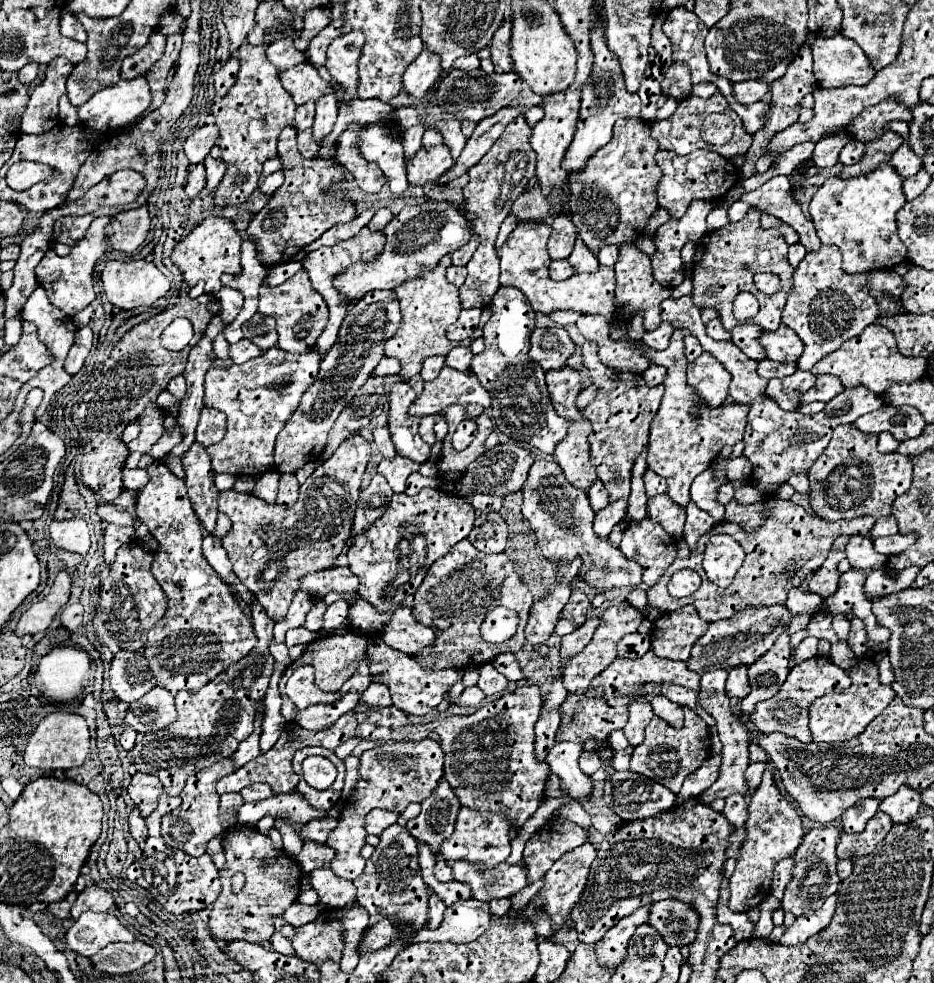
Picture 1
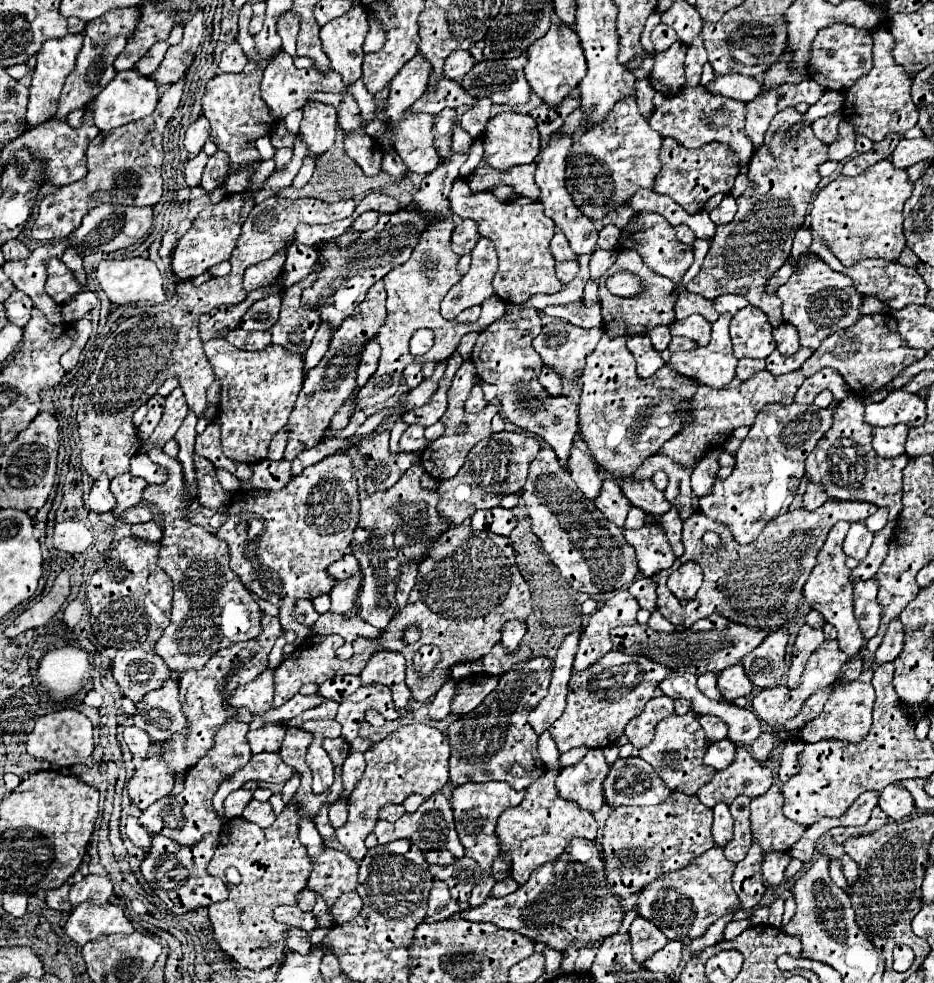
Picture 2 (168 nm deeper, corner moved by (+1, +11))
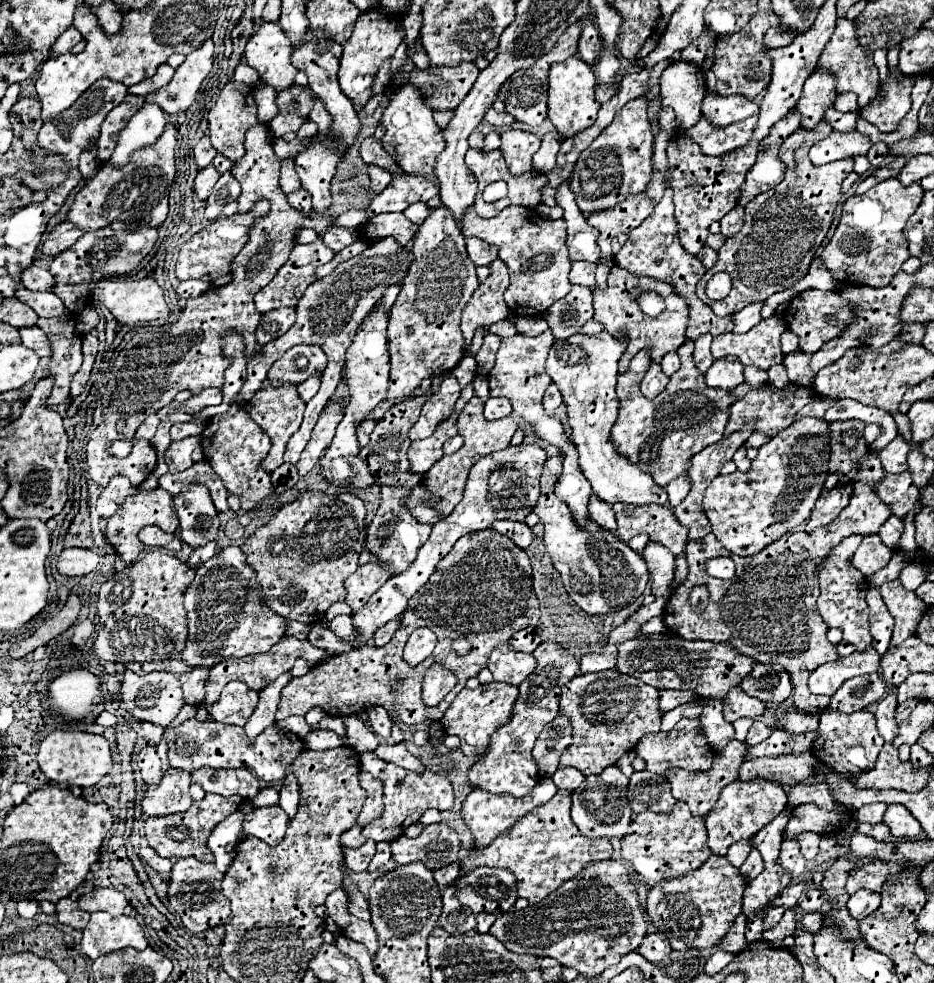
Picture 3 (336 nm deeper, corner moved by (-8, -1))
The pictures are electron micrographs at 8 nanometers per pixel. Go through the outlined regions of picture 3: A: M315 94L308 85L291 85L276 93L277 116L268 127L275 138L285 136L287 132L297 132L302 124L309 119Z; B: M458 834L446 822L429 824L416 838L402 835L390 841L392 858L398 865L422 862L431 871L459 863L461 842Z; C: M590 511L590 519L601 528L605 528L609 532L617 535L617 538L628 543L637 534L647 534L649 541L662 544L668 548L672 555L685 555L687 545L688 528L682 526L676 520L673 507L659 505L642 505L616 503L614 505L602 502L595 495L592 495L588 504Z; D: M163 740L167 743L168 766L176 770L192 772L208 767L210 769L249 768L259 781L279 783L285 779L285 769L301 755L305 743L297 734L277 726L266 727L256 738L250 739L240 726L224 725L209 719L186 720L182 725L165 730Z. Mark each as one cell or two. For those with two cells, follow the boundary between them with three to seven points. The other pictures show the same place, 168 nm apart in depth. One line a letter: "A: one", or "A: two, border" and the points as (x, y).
A: one
B: one
C: two, border (612, 505), (615, 520), (617, 534)
D: one

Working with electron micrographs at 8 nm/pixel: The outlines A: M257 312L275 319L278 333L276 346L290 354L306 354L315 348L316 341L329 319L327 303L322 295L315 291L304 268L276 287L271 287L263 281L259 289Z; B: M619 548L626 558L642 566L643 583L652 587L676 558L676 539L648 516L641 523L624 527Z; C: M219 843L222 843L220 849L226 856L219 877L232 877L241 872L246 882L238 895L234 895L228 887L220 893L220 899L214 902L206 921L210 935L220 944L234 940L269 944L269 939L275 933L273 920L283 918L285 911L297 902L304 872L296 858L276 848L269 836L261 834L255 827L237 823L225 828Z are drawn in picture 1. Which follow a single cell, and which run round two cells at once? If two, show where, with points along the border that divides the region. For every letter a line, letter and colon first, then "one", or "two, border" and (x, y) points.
A: one
B: one
C: one

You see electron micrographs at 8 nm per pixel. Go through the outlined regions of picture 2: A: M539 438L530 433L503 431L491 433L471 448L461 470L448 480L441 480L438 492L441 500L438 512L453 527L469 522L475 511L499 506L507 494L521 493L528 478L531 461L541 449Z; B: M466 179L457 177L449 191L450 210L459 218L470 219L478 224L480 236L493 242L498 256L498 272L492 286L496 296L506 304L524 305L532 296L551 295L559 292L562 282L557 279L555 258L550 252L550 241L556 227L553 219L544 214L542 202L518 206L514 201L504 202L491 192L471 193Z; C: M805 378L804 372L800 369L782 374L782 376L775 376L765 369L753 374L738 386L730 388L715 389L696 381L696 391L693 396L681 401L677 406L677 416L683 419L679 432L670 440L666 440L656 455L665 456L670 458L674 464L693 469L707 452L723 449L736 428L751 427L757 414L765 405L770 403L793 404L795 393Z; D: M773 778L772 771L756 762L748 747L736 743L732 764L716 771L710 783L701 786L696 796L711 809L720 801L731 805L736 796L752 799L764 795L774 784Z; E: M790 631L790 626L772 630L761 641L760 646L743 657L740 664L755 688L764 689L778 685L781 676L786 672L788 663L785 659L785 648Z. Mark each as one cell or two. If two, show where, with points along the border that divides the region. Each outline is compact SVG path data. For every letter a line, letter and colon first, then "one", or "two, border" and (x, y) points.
A: one
B: one
C: one
D: one
E: one

